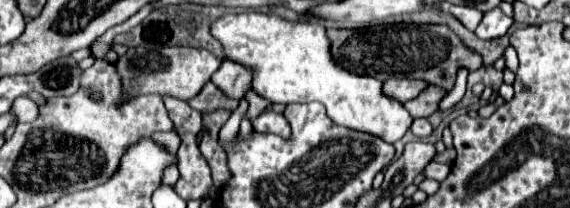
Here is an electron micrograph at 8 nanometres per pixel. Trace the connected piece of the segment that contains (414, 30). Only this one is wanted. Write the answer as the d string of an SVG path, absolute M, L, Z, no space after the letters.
M378 25L366 29L328 29L334 59L348 71L372 75L380 81L392 75L402 79L424 79L430 85L450 91L456 81L458 69L466 67L476 71L482 67L480 53L466 47L458 35L446 25Z

